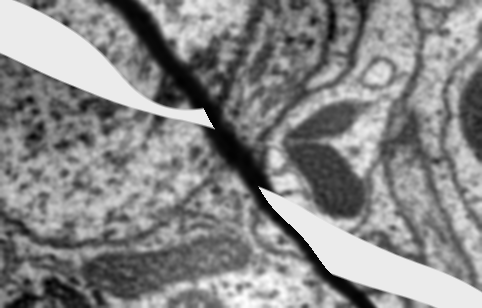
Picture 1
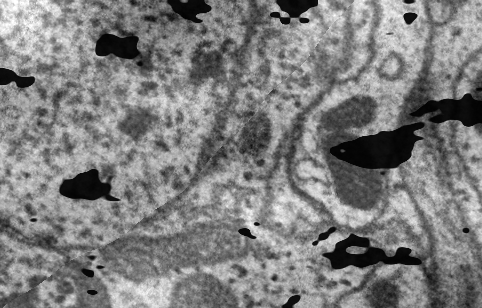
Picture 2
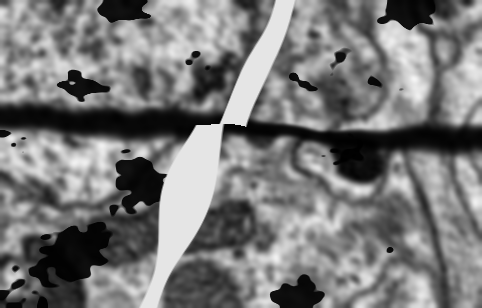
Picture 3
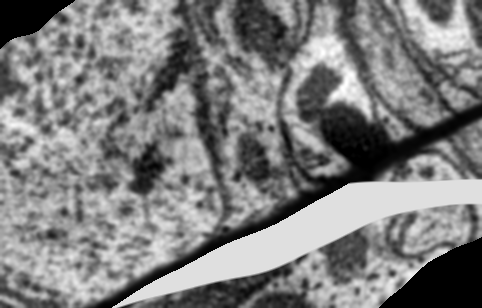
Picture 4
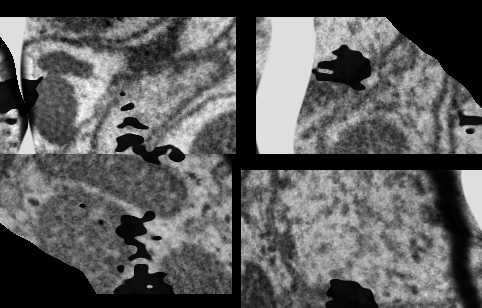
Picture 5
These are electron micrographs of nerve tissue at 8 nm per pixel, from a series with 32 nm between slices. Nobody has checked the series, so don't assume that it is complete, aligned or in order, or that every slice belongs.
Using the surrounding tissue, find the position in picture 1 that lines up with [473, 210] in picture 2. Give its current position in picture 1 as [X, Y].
[459, 215]

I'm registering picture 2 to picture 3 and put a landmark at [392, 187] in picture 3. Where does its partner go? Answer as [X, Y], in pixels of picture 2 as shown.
[393, 209]

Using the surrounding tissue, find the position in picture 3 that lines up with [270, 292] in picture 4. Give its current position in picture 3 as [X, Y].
[214, 257]

